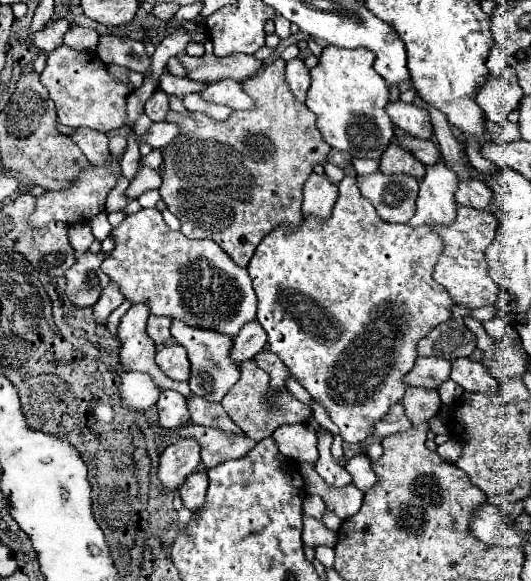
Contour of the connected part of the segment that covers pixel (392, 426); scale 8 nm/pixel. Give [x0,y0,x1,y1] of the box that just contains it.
[375,403,413,437]

